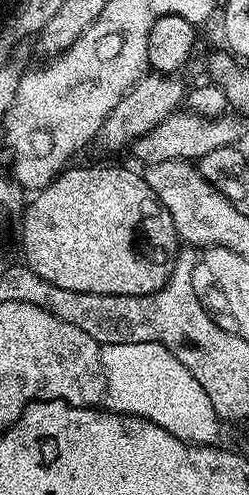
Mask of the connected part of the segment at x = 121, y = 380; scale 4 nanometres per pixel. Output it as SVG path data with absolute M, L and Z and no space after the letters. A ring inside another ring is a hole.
M114 343L100 346L100 358L106 375L106 405L111 412L129 413L150 423L158 423L170 435L191 445L210 445L217 439L222 422L210 403L210 395L202 391L202 383L174 359L166 347L150 343Z

